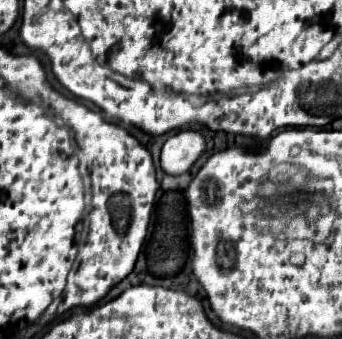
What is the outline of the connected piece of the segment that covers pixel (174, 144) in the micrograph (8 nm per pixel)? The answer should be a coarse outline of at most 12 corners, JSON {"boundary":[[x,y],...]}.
{"boundary":[[179,131],[161,149],[165,175],[183,175],[205,149],[203,135]]}

